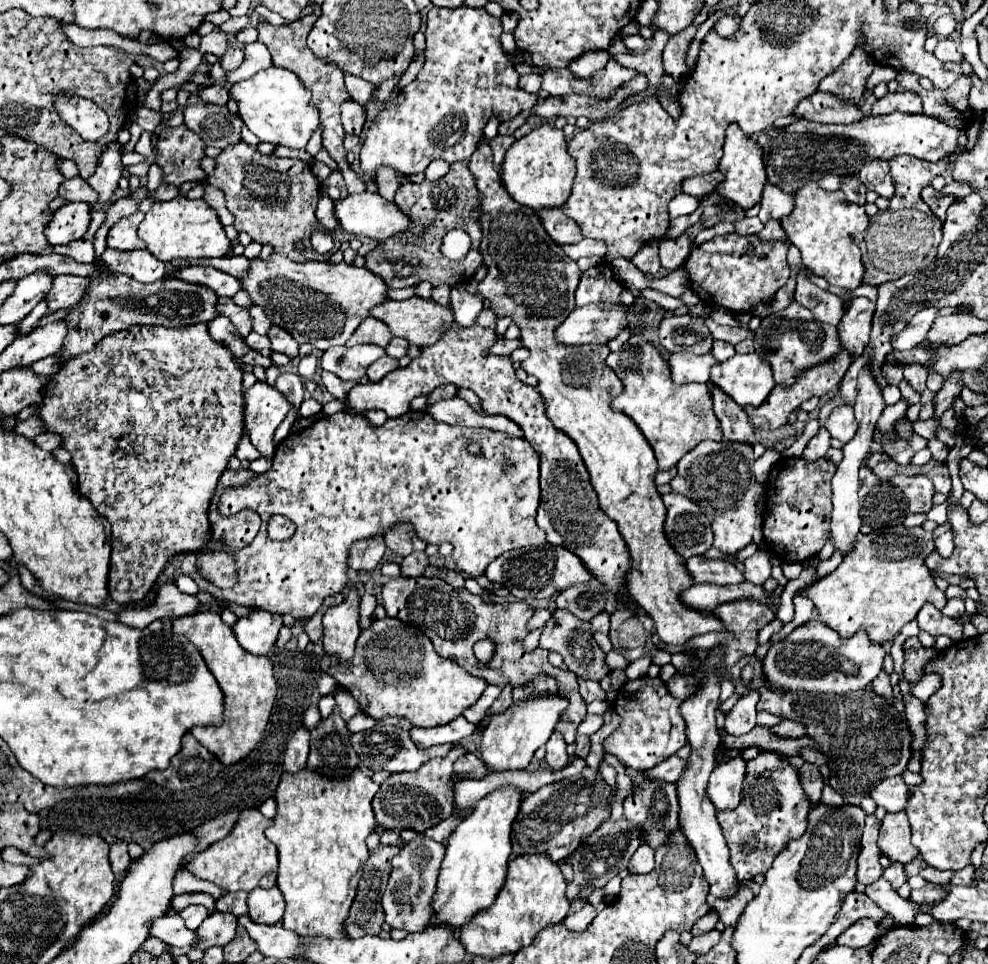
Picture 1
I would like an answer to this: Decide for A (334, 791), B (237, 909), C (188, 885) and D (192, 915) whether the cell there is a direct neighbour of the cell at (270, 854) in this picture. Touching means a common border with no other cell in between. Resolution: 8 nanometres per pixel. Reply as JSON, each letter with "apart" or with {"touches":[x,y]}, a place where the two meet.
{"A":{"touches":[276,850]},"B":{"touches":[238,891]},"C":{"touches":[205,880]},"D":"apart"}

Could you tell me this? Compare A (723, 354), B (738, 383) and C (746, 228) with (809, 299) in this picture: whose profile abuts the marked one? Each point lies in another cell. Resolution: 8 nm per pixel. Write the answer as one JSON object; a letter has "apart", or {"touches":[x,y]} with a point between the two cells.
{"A":"apart","B":"apart","C":"apart"}

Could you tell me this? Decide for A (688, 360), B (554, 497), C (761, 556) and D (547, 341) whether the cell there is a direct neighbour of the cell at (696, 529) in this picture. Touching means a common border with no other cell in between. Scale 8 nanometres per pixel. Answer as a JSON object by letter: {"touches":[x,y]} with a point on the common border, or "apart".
{"A":"apart","B":"apart","C":"apart","D":{"touches":[664,531]}}

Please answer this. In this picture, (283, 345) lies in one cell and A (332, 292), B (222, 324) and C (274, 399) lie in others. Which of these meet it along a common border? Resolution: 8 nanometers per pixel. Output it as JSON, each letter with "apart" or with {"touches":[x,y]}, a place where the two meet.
{"A":{"touches":[287,331]},"B":"apart","C":"apart"}

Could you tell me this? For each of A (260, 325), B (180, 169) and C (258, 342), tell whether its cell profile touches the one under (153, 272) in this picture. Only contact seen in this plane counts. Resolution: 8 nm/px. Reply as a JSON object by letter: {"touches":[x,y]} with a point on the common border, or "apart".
{"A":"apart","B":"apart","C":"apart"}

